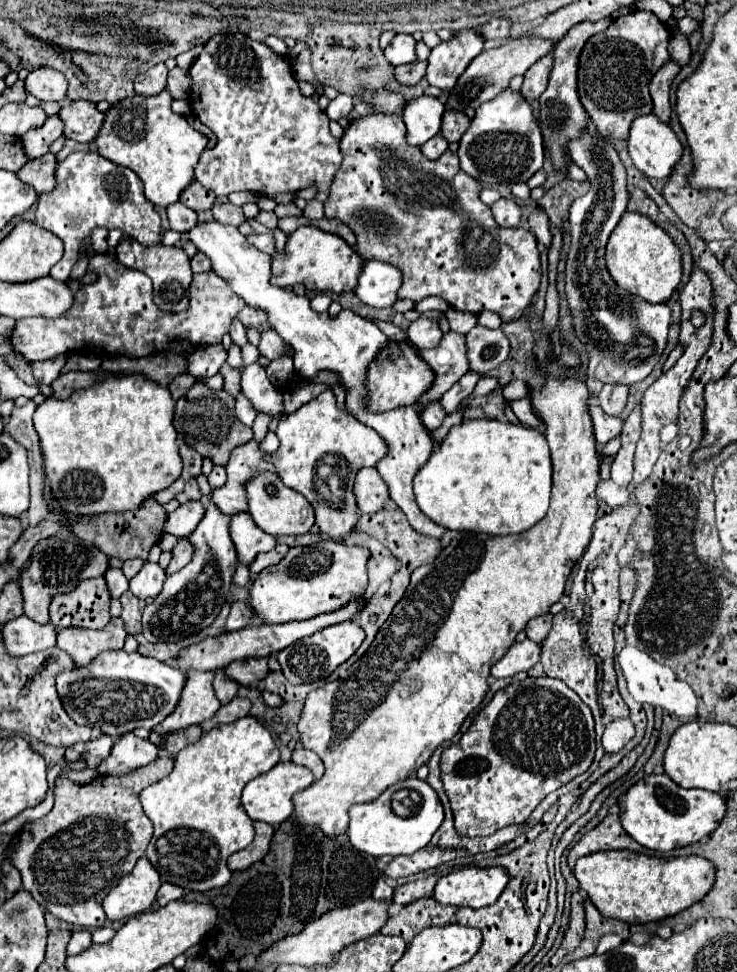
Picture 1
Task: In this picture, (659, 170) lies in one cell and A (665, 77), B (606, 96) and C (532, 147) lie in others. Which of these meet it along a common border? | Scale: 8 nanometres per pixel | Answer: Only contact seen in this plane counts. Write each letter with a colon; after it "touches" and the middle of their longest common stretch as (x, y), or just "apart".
A: touches (660, 118)
B: touches (632, 122)
C: apart

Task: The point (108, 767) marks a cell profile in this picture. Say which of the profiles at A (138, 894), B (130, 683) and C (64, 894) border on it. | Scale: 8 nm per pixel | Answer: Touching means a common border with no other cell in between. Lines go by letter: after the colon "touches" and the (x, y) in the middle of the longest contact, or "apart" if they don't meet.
A: apart
B: touches (123, 734)
C: touches (128, 772)

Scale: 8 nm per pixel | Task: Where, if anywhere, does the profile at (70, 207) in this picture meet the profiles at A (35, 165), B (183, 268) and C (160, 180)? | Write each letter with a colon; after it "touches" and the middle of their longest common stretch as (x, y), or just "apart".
A: touches (55, 182)
B: touches (141, 242)
C: touches (130, 170)

